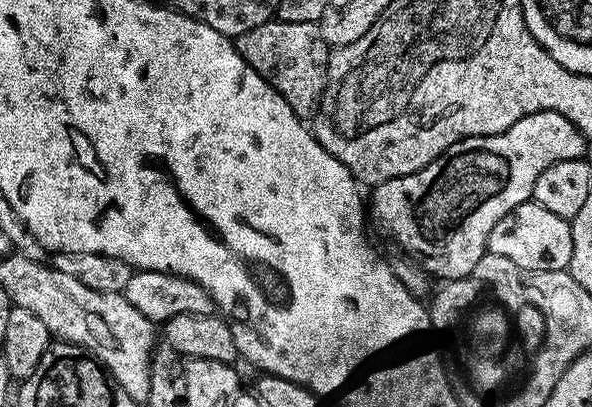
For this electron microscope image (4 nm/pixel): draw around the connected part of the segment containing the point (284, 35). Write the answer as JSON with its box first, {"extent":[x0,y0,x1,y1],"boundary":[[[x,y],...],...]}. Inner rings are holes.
{"extent":[236,21,332,121],"boundary":[[[271,21],[264,25],[256,25],[256,29],[248,29],[248,33],[237,36],[236,46],[240,57],[298,115],[298,118],[306,121],[318,110],[318,103],[322,100],[322,94],[326,88],[326,74],[330,64],[332,48],[324,41],[322,29],[318,23],[288,24]]]}

